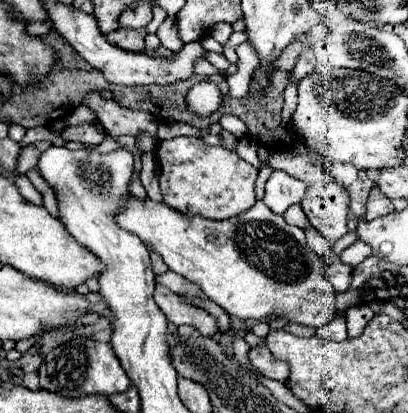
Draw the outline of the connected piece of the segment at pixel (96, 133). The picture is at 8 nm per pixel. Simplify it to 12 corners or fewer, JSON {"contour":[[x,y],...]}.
{"contour":[[96,122],[66,126],[62,140],[88,148],[102,144],[106,134]]}

